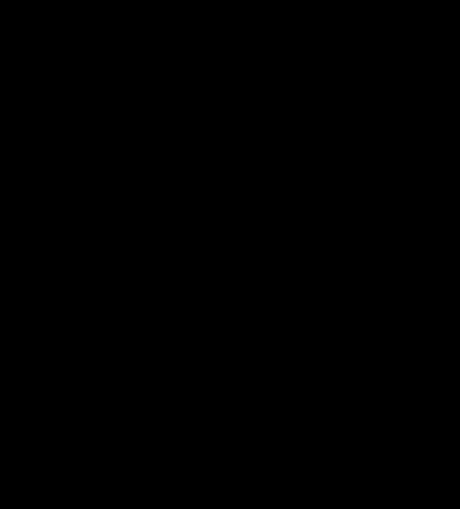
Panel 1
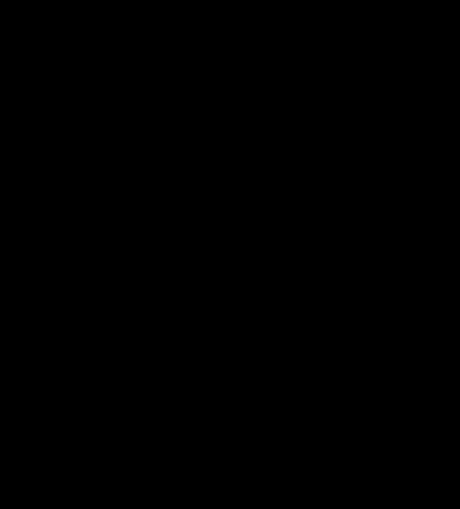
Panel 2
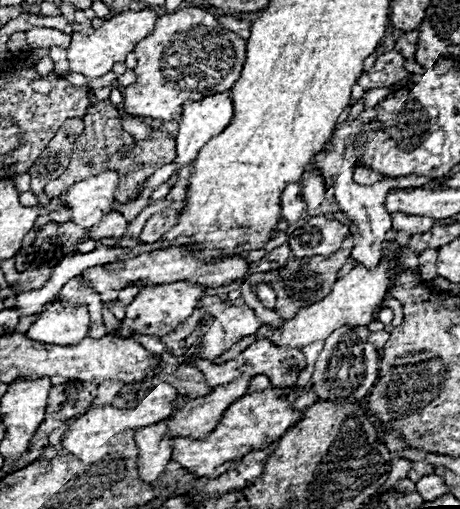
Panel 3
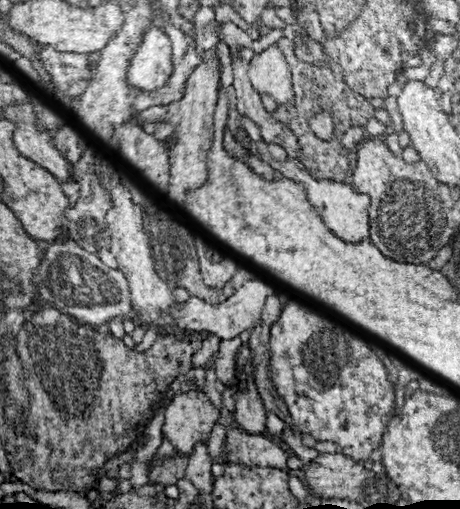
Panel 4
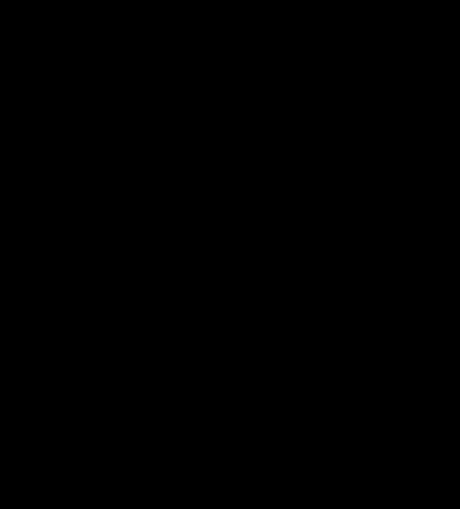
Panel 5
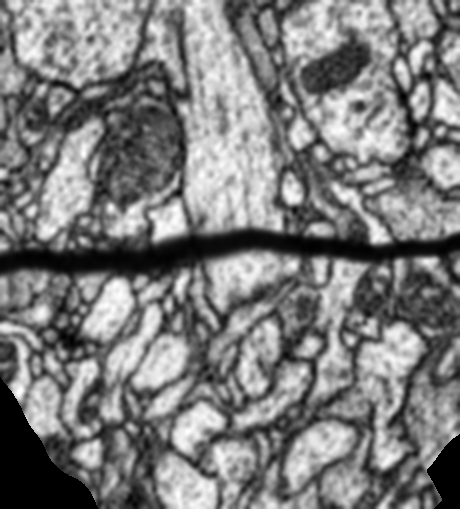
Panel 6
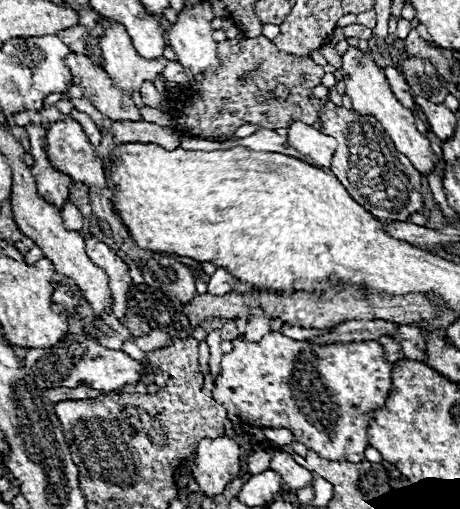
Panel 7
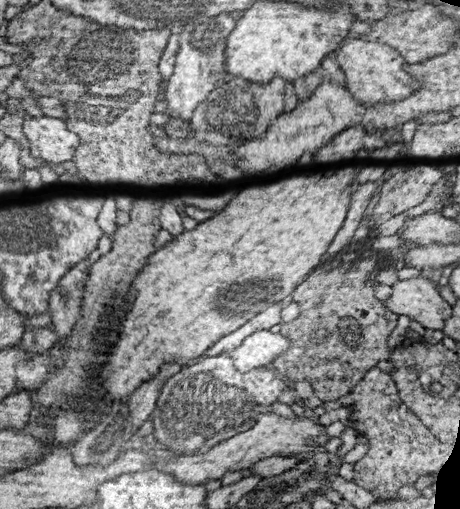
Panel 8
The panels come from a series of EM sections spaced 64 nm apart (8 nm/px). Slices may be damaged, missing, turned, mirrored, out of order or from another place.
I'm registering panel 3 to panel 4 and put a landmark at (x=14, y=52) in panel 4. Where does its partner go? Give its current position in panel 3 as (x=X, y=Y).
(x=44, y=443)

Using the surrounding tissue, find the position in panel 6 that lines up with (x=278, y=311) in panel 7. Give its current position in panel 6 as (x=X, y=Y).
(x=287, y=119)

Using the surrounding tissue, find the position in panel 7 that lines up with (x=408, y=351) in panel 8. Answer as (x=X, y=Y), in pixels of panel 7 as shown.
(x=245, y=20)

